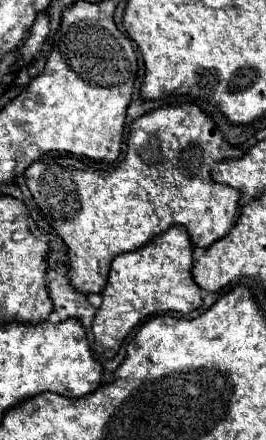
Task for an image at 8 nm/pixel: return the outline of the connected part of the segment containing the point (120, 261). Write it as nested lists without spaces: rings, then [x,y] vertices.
[[[173,226],[159,234],[147,246],[119,254],[111,262],[109,280],[103,288],[103,304],[93,320],[95,352],[101,358],[113,358],[123,338],[147,316],[157,312],[189,314],[201,306],[201,288],[191,276],[193,244],[183,226]]]

